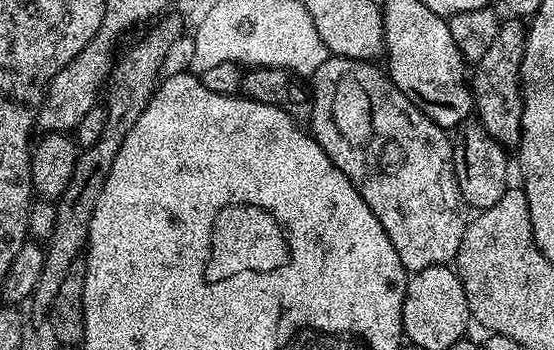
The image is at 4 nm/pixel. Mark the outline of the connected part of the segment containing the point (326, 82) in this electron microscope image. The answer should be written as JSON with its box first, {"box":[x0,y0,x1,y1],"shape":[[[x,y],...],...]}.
{"box":[312,56,468,274],"shape":[[[327,56],[326,61],[320,63],[318,70],[312,74],[312,93],[315,98],[327,97],[330,109],[315,108],[312,117],[315,122],[334,120],[339,135],[346,141],[323,140],[322,150],[336,167],[340,167],[340,171],[344,171],[344,175],[348,175],[352,187],[360,191],[360,199],[368,203],[372,215],[380,219],[380,227],[384,227],[388,239],[392,239],[392,247],[396,247],[400,263],[415,274],[422,268],[445,265],[457,258],[468,224],[468,209],[456,179],[451,134],[432,123],[432,119],[415,107],[394,86],[393,80],[376,66],[369,61]]]}

